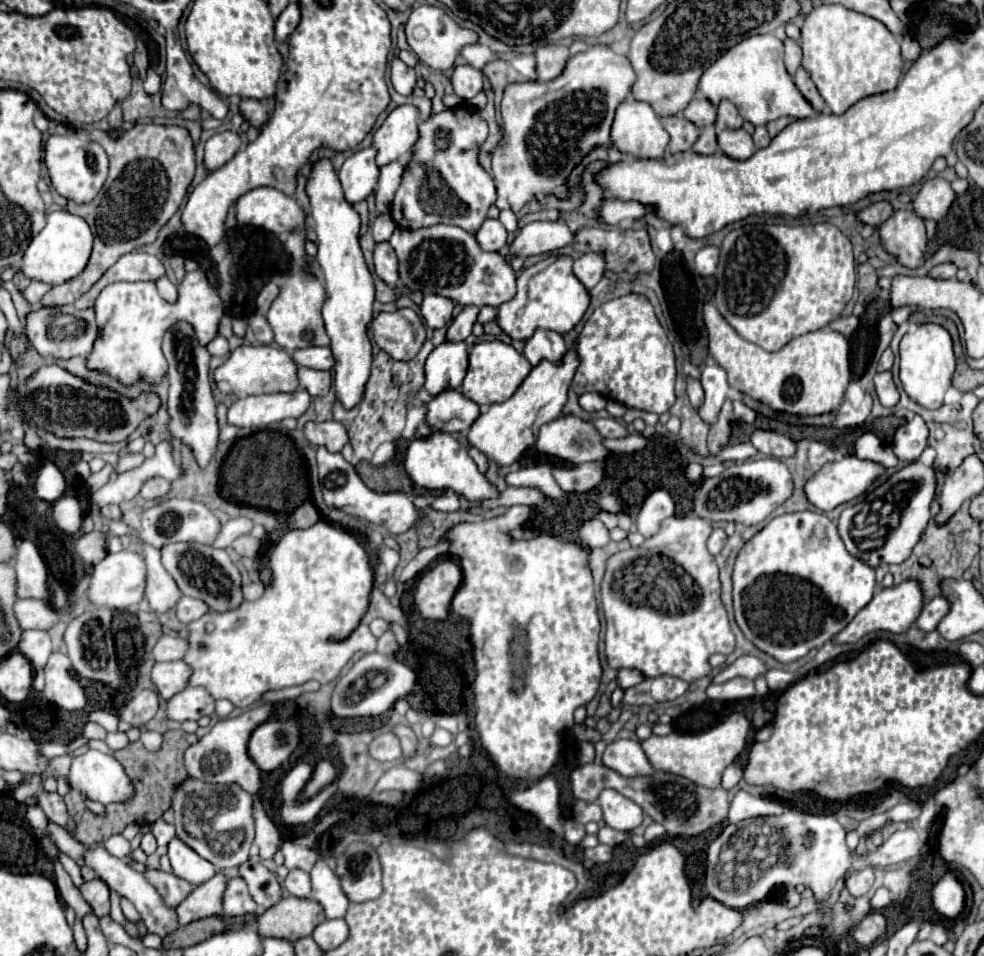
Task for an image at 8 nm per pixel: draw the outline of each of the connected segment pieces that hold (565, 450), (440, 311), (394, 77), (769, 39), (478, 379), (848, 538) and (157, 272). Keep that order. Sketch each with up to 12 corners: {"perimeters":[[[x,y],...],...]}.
{"perimeters":[[[563,415],[541,427],[537,451],[569,463],[605,461],[603,437]],[[423,295],[419,313],[431,329],[451,319],[455,303]],[[399,57],[391,61],[391,83],[409,95],[417,81],[415,71]],[[753,35],[701,75],[713,105],[767,125],[815,113],[787,73],[783,41]],[[501,341],[469,349],[463,395],[479,407],[519,389],[529,361]],[[911,463],[841,513],[845,549],[903,563],[931,519],[935,471]],[[127,253],[85,295],[77,309],[93,307],[101,289],[117,281],[155,281],[165,275],[157,257]]]}

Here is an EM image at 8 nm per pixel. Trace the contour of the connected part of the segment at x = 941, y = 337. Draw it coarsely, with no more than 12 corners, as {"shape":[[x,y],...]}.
{"shape":[[937,323],[917,325],[899,345],[905,393],[943,405],[955,355]]}

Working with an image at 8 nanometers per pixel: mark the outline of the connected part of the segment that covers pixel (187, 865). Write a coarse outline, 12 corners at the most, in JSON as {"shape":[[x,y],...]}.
{"shape":[[181,839],[169,843],[173,873],[195,887],[217,871]]}

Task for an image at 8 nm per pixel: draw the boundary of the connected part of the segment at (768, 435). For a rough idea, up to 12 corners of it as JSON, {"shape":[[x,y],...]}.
{"shape":[[757,429],[751,443],[765,455],[785,459],[797,443],[775,431]]}

